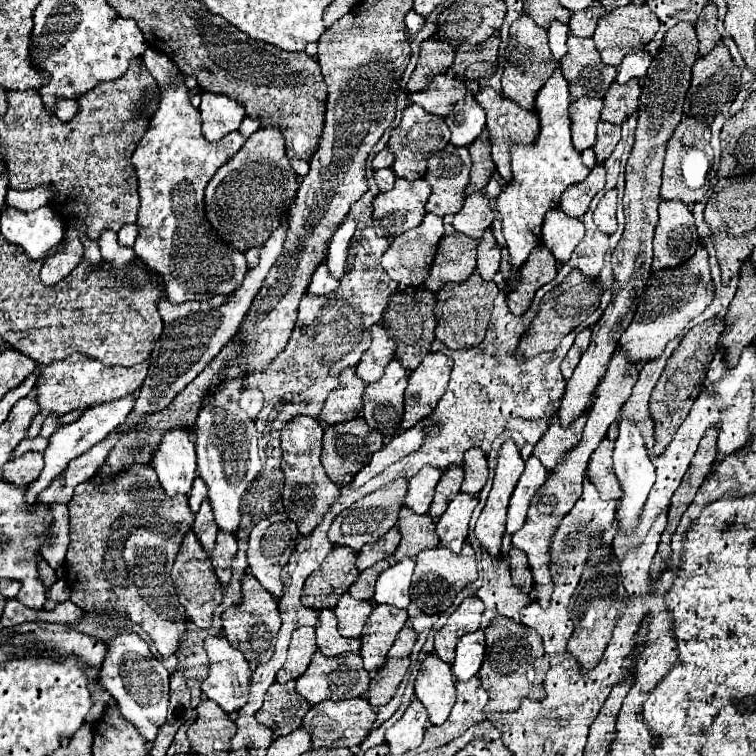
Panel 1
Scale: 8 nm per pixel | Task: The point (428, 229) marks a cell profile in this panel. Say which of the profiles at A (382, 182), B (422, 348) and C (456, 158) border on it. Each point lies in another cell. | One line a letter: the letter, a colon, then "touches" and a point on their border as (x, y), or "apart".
A: apart
B: touches (412, 285)
C: touches (435, 214)

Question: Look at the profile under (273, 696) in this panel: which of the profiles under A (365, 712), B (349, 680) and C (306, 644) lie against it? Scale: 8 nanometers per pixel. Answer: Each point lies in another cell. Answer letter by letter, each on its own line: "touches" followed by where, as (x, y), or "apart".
A: touches (304, 715)
B: touches (300, 693)
C: touches (285, 682)

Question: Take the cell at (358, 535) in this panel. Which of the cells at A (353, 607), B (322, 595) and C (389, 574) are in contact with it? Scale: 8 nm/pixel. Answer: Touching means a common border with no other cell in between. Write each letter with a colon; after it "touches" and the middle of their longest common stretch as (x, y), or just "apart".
A: apart
B: touches (346, 546)
C: apart

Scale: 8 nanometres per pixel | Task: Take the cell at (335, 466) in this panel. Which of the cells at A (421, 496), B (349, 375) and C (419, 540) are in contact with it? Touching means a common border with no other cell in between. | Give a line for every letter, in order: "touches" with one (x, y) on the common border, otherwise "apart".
A: apart
B: touches (342, 422)
C: apart

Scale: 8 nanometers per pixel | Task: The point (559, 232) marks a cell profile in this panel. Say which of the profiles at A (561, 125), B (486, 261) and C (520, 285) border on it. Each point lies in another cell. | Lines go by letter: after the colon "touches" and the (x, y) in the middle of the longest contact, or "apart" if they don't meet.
A: touches (543, 220)
B: apart
C: touches (550, 251)

